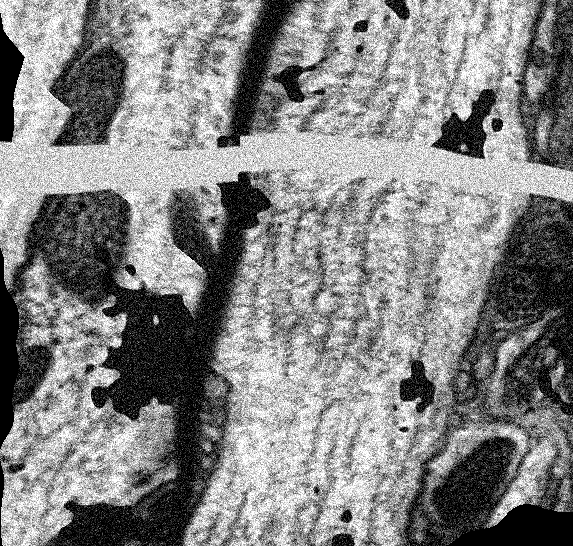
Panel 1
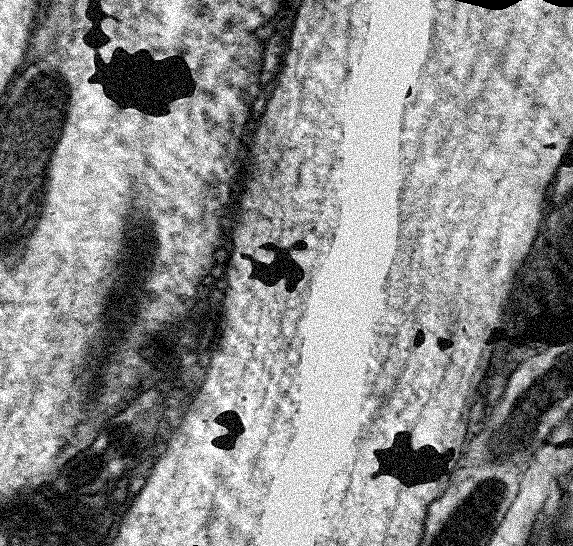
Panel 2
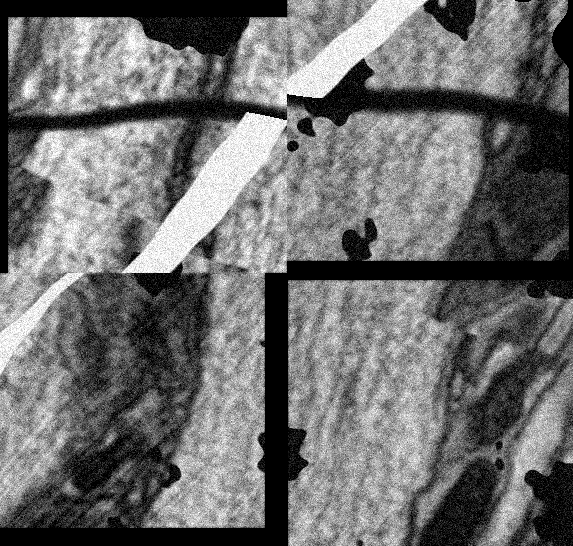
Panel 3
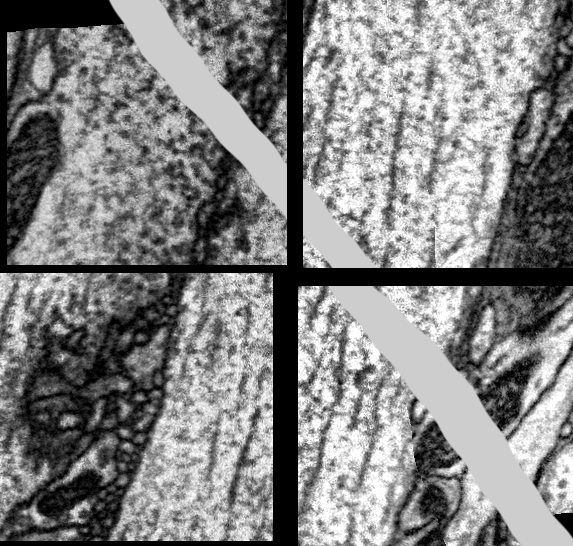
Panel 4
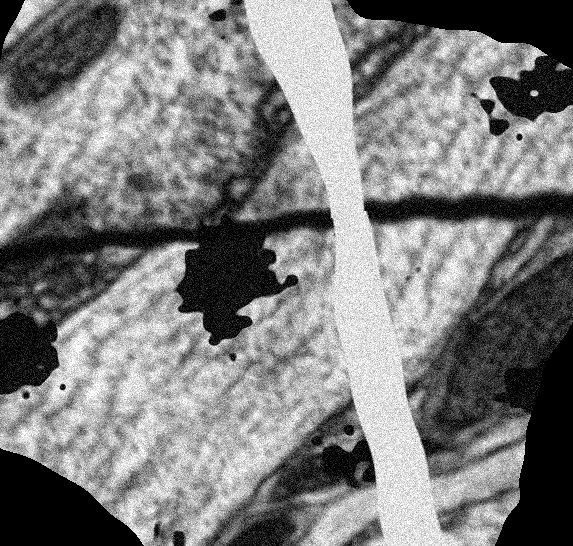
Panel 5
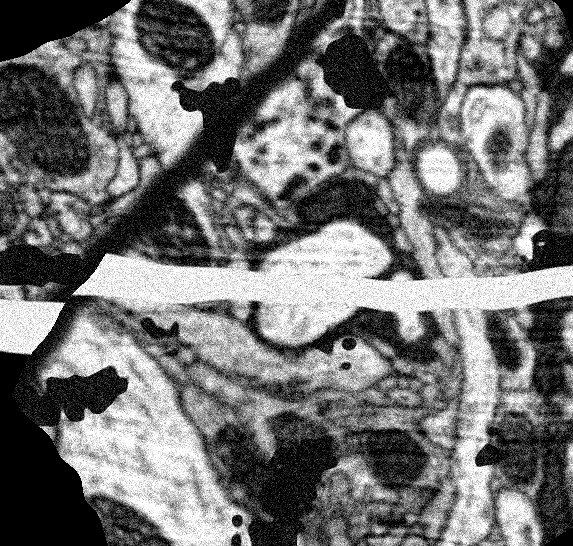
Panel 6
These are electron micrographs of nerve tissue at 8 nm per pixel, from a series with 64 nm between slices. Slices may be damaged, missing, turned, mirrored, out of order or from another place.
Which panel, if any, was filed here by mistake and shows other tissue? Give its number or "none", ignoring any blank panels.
6

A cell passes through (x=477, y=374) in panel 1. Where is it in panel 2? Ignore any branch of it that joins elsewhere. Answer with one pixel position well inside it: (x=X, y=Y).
(x=497, y=385)

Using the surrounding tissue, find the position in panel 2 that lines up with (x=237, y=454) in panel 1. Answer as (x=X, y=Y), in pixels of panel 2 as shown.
(x=189, y=445)

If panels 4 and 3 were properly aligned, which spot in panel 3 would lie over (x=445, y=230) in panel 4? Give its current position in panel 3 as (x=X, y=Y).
(x=417, y=218)

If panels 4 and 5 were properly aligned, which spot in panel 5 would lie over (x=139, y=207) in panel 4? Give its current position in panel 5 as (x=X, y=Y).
(x=164, y=142)

